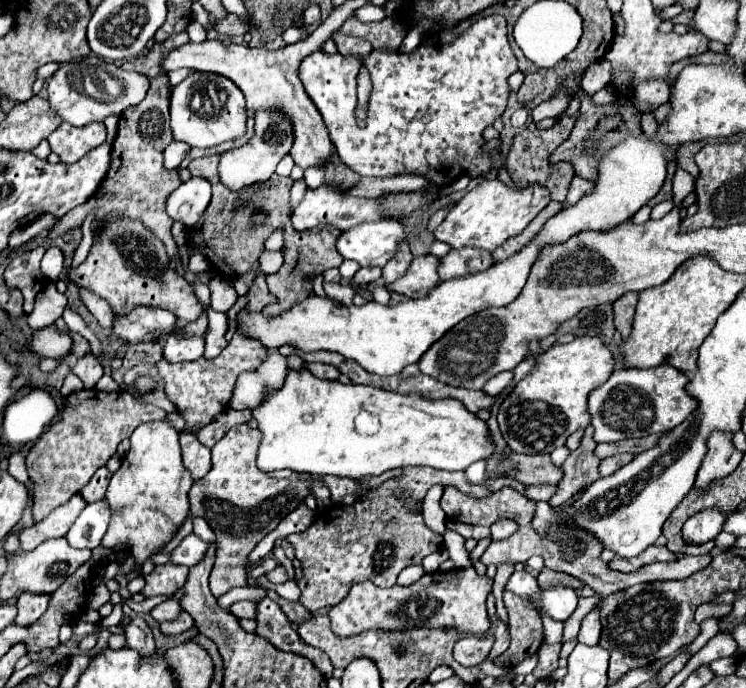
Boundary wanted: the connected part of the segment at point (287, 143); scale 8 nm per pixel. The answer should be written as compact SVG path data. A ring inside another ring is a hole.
M262 110L256 112L256 124L258 124L258 132L244 146L220 154L220 164L218 164L220 180L224 182L224 186L228 186L234 192L238 192L242 186L248 186L250 182L268 180L274 174L276 164L282 160L282 156L288 154L294 140L290 122L286 122L278 112L262 112Z

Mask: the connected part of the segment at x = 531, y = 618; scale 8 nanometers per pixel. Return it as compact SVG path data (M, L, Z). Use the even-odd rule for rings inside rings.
M504 592L504 604L508 608L508 618L510 618L510 646L504 654L500 654L494 664L508 668L514 664L520 664L524 658L536 654L544 642L544 628L538 610L530 606L524 598Z

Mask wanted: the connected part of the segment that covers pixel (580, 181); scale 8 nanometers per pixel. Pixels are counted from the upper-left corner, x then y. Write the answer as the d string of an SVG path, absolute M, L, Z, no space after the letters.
M574 176L570 186L568 186L568 196L566 196L566 204L568 206L574 206L578 202L578 198L584 198L586 194L592 194L594 192L594 182L586 180L586 178L580 178L580 176Z

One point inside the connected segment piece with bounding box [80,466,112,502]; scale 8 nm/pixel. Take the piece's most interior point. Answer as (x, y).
(96, 489)

